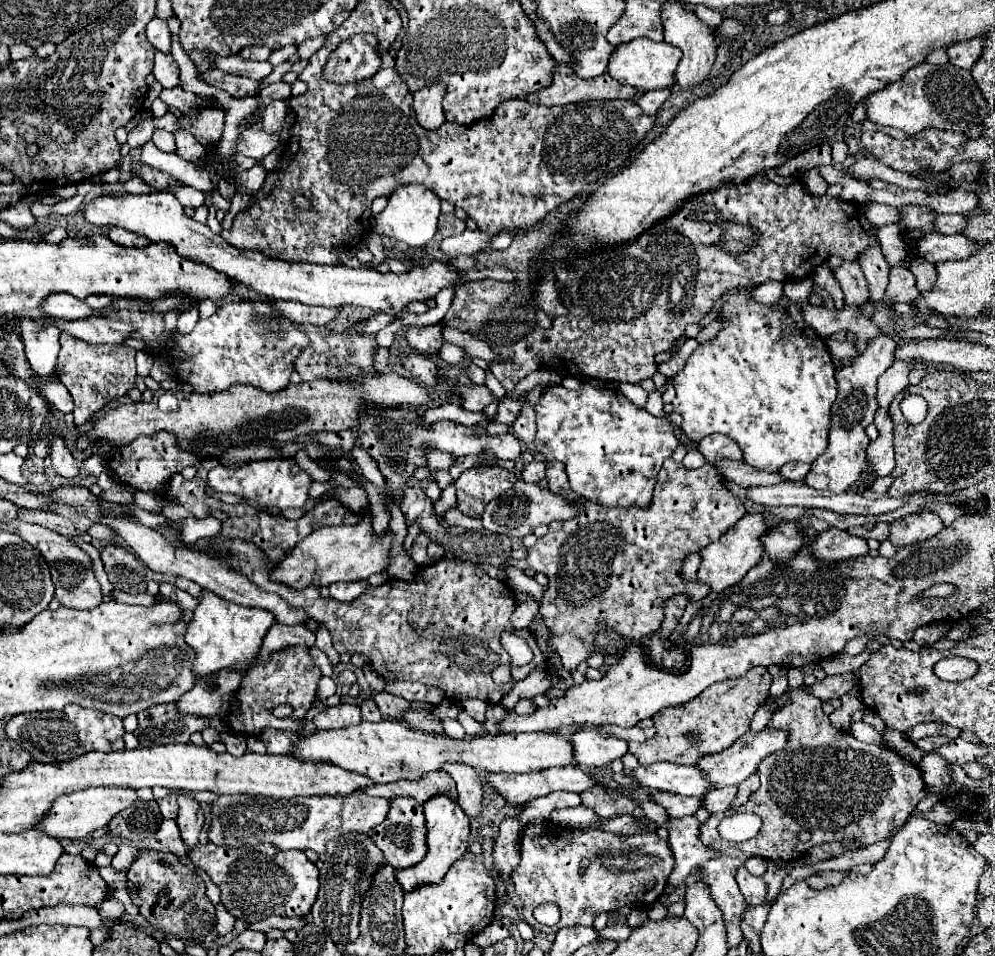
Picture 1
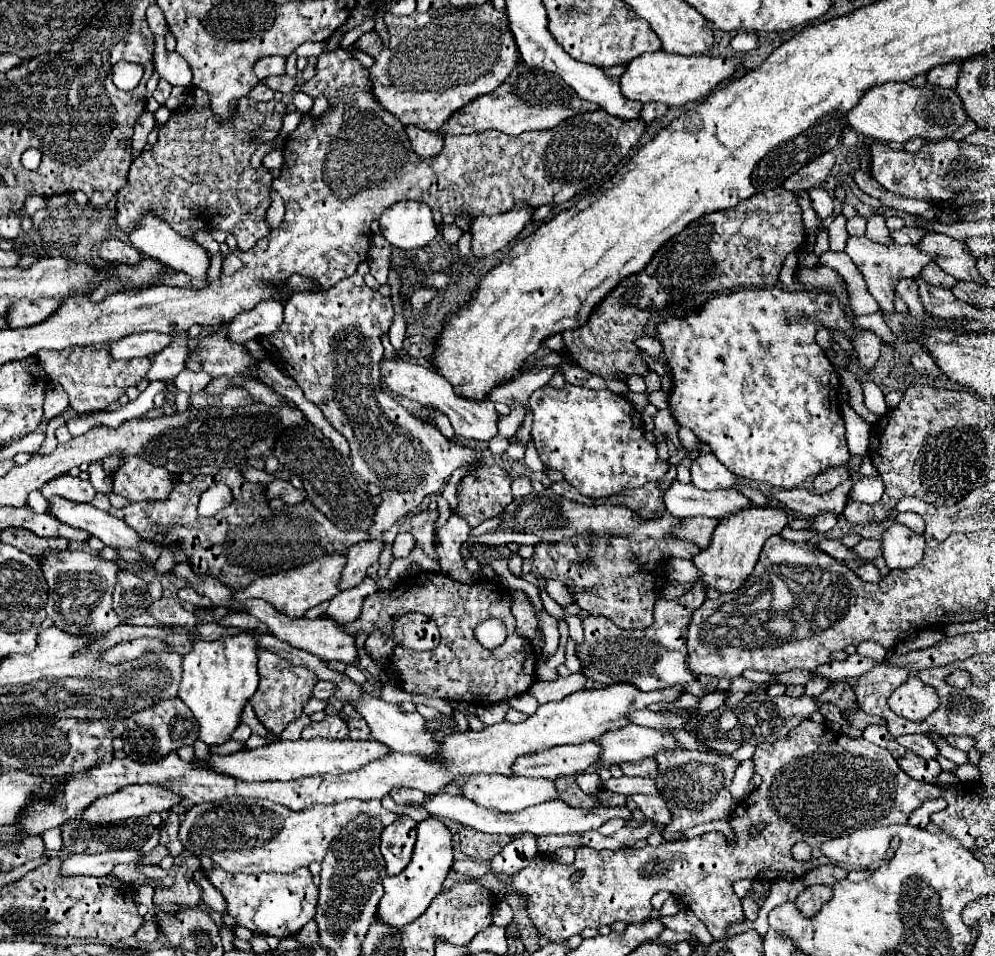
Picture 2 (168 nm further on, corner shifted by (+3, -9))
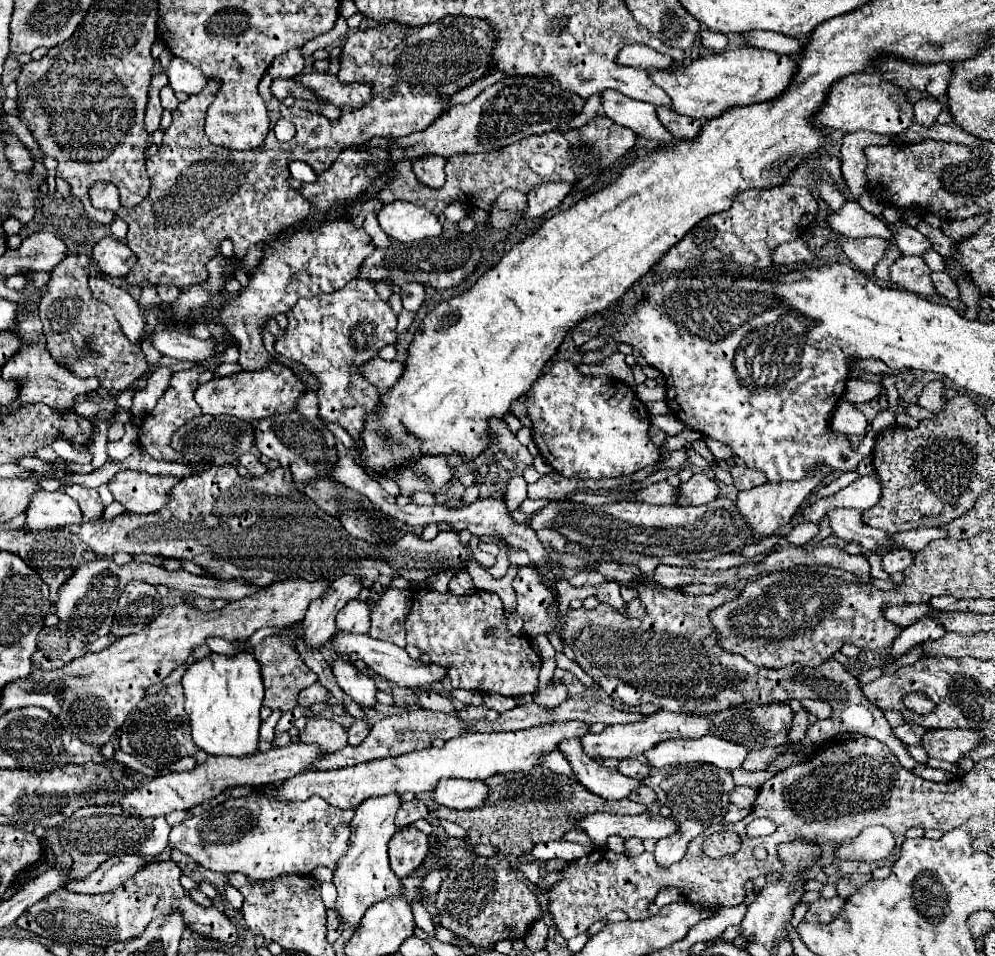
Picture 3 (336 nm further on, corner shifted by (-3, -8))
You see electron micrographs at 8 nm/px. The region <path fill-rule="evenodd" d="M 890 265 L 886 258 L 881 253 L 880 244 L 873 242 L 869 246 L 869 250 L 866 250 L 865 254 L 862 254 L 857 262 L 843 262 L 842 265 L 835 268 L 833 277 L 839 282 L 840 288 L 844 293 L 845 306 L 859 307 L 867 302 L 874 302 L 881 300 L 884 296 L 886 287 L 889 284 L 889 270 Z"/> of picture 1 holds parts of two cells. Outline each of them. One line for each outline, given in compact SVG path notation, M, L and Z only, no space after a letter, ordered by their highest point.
M878 242L871 243L869 250L862 254L858 263L863 276L868 281L871 292L870 302L876 303L883 298L886 287L888 287L891 267L881 253L880 244Z
M843 262L832 272L832 276L839 282L840 288L844 293L845 306L859 307L870 301L871 292L868 281L863 276L859 263Z

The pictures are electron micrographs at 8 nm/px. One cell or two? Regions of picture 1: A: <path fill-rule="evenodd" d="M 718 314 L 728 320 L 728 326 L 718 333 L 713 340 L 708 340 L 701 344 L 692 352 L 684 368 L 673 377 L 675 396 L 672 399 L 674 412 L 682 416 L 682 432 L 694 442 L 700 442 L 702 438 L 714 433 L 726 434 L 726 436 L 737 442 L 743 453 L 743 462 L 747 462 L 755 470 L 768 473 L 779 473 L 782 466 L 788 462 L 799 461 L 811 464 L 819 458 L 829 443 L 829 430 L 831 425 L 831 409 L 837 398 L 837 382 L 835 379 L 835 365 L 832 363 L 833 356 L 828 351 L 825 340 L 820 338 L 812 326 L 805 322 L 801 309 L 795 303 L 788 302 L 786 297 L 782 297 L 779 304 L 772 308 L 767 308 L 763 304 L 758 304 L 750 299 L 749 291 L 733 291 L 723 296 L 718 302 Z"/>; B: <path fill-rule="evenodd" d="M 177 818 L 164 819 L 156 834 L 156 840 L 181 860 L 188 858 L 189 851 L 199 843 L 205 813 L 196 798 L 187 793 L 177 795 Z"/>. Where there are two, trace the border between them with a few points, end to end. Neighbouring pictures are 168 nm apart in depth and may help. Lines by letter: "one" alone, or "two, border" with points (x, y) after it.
A: one
B: two, border (175, 818), (181, 839), (188, 851)

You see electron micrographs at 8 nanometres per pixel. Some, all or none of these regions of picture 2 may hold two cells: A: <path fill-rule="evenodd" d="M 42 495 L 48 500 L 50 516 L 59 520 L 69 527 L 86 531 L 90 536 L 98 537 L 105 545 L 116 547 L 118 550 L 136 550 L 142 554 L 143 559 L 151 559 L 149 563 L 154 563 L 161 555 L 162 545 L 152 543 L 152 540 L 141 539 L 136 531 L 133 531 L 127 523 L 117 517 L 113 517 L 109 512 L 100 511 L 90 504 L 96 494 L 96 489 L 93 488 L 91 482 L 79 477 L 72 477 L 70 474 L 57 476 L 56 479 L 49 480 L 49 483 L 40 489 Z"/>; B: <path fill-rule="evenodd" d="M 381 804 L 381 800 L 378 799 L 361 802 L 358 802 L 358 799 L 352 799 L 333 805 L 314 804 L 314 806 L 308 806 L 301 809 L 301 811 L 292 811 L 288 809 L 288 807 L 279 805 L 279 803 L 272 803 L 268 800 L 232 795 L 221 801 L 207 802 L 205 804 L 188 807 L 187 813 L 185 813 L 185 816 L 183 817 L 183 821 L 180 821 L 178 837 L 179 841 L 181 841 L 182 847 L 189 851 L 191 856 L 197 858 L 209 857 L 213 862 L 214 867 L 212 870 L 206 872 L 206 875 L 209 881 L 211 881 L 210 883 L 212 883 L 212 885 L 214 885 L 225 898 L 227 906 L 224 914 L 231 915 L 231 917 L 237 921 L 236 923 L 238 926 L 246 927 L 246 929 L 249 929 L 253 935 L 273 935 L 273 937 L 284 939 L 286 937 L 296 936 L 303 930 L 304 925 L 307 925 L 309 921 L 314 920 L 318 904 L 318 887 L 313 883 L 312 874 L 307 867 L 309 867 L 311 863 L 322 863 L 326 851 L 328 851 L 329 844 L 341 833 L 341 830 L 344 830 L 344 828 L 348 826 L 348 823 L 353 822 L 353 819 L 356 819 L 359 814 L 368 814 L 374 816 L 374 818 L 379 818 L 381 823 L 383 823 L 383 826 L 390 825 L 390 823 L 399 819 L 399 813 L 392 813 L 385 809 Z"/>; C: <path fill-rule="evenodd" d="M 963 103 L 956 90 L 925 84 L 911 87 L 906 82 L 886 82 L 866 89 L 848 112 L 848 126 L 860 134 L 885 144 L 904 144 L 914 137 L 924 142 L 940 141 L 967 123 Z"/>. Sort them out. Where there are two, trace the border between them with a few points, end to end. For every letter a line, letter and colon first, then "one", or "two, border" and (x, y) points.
A: two, border (48, 500), (53, 495), (57, 495), (75, 502), (89, 503)
B: two, border (214, 864), (227, 871), (248, 873), (288, 873), (301, 866), (306, 868)
C: one

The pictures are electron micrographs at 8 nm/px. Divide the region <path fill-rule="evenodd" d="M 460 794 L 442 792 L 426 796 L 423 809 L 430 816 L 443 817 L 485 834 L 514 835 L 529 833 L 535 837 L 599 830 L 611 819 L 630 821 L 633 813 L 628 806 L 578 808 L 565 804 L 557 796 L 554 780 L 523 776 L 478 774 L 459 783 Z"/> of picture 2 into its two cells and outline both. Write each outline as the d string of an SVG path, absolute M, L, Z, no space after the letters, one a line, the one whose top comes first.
M478 774L469 776L459 783L460 794L464 798L477 803L484 809L492 809L505 813L517 812L545 801L558 799L554 780L529 778L523 776L504 777L503 775Z
M442 792L437 795L426 796L425 804L422 804L423 809L429 813L430 816L443 817L443 819L454 821L461 825L473 828L474 831L480 831L485 834L514 835L529 833L535 837L546 835L561 835L569 833L582 833L591 830L599 830L606 822L611 819L621 819L630 821L633 819L633 813L628 806L621 807L606 807L602 808L596 806L594 808L578 808L565 804L559 798L551 801L545 801L532 807L526 807L522 811L505 813L502 811L495 811L492 809L484 809L464 798L464 795L453 794L450 792Z

